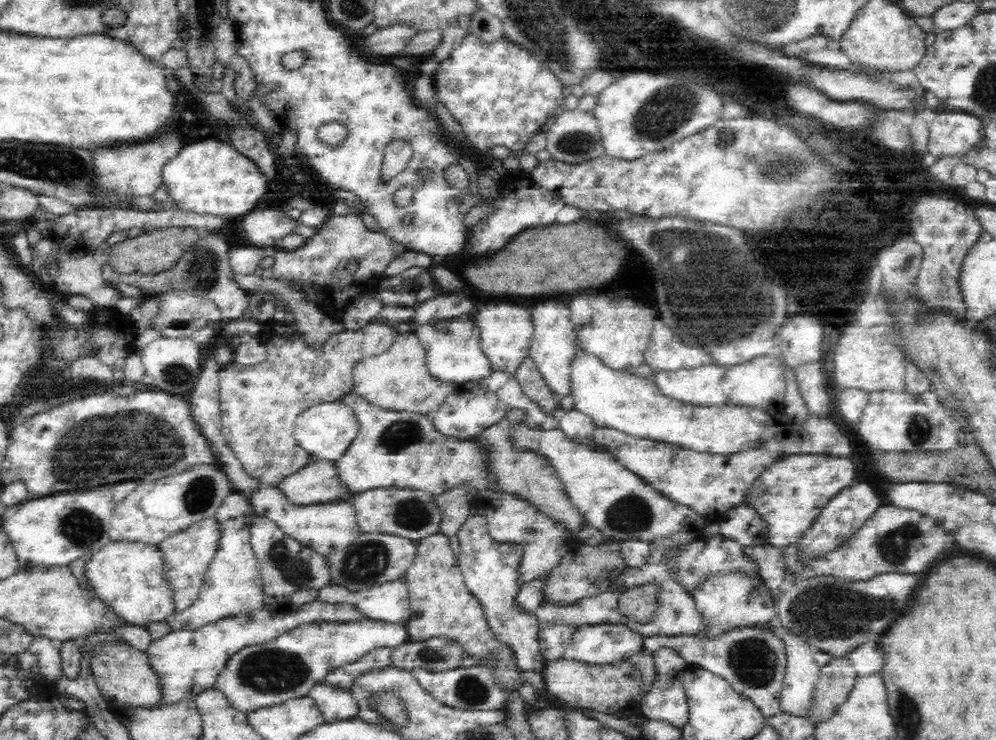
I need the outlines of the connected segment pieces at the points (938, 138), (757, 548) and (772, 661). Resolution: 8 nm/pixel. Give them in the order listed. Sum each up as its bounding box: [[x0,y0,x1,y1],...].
[[926,107,977,159],[741,542,786,590],[641,628,787,718]]

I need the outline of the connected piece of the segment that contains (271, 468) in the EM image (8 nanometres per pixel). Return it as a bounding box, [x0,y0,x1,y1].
[217,320,392,485]

